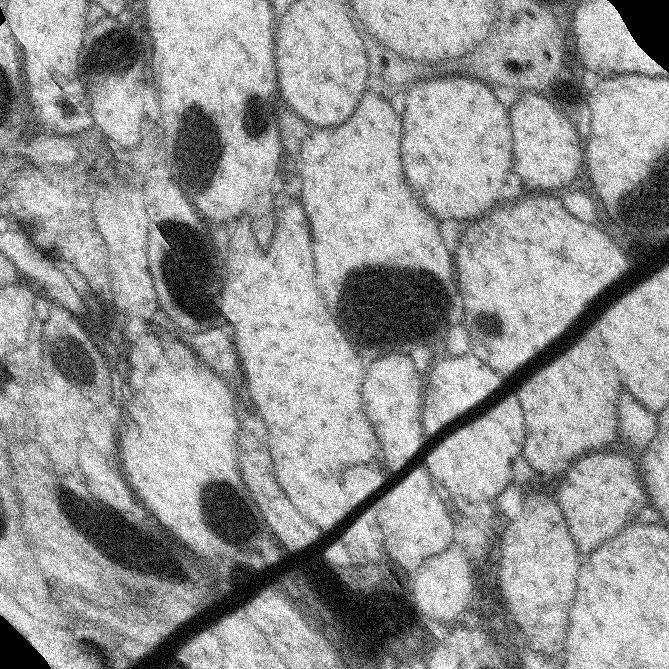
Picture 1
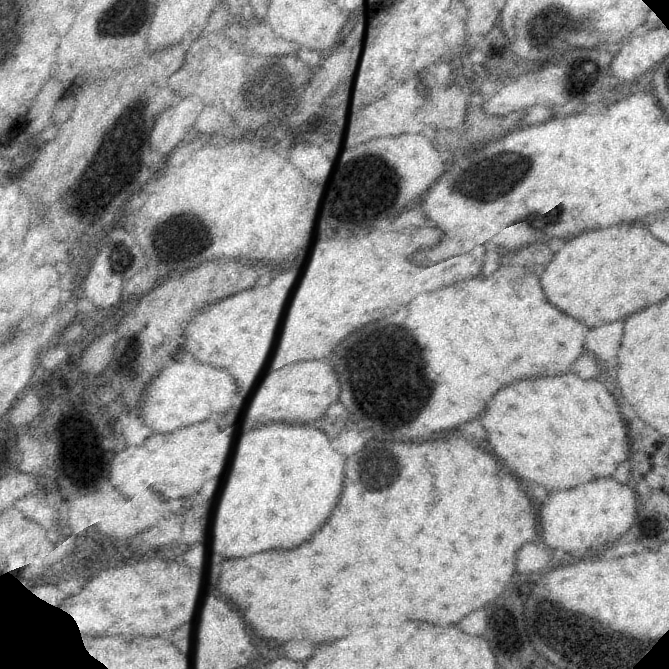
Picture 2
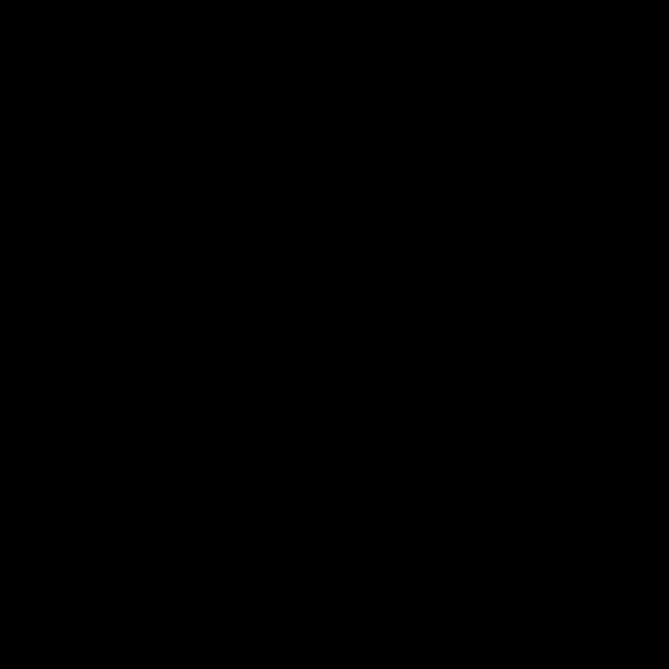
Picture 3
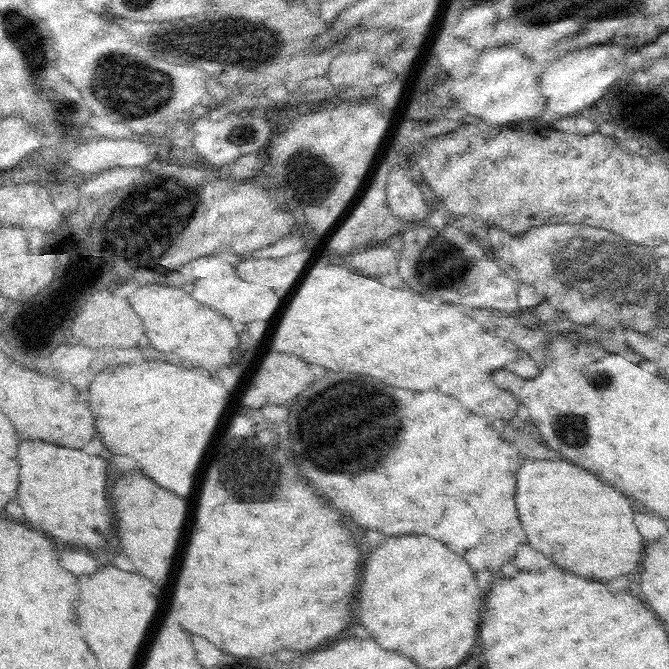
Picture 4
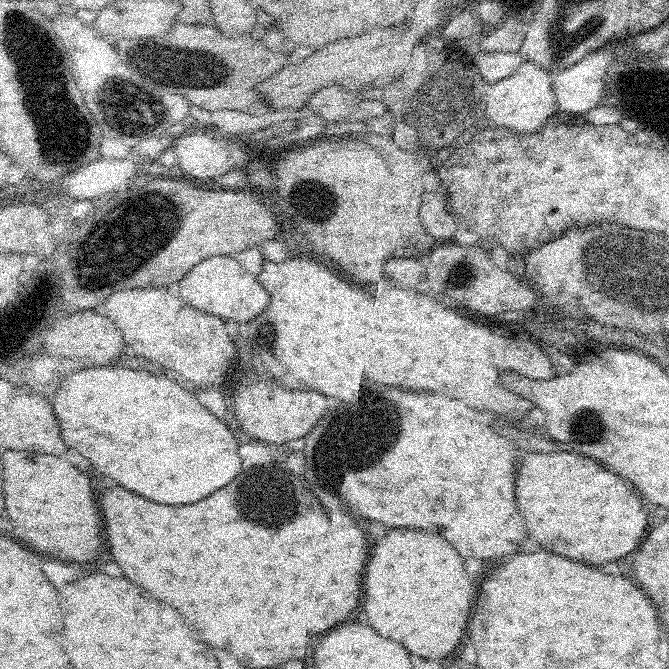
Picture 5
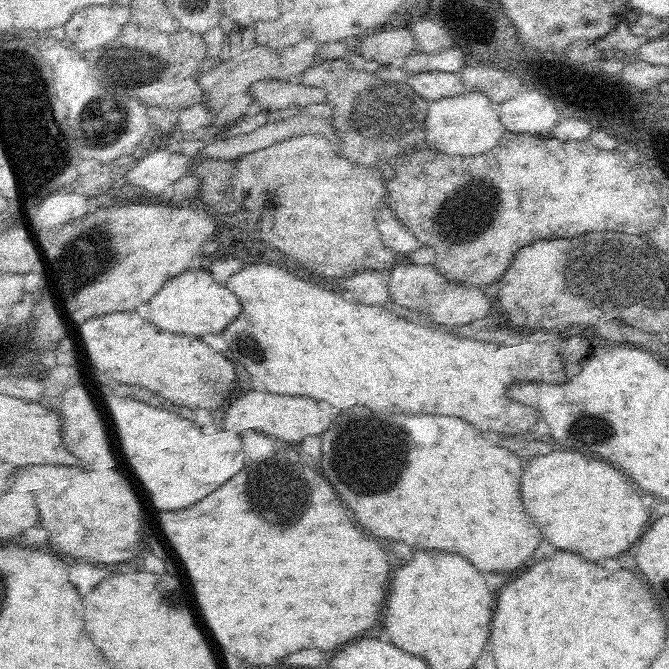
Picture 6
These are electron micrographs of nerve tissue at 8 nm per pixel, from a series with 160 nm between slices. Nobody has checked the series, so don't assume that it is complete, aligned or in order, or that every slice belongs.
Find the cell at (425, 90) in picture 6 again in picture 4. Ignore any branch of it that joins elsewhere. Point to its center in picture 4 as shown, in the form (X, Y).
(455, 54)

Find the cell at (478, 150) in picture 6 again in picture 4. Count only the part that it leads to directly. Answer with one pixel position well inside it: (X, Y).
(505, 91)

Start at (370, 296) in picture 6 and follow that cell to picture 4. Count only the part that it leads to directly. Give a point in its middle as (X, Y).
(378, 263)

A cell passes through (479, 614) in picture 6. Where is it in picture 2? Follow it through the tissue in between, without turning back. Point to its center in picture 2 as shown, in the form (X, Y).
(562, 431)

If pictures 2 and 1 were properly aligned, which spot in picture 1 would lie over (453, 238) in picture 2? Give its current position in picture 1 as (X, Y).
(251, 183)

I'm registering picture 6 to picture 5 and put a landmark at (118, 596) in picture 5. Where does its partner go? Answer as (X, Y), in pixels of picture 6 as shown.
(148, 584)

